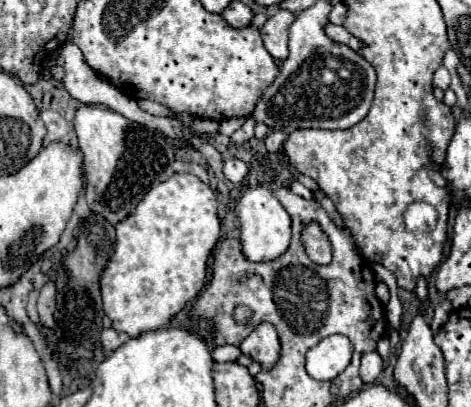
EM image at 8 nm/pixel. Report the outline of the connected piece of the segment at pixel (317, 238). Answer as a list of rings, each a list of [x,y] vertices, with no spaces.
[[[308,224],[308,228],[304,228],[302,240],[312,262],[328,264],[328,260],[332,260],[332,246],[328,244],[328,236],[324,236],[324,230],[318,224]]]

